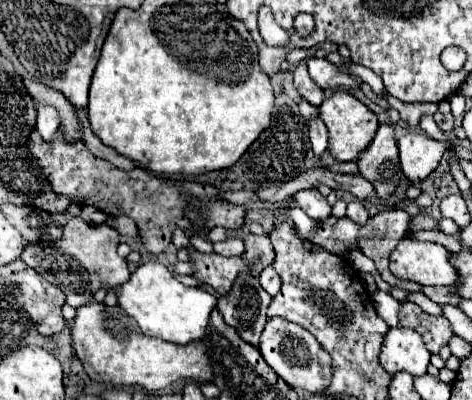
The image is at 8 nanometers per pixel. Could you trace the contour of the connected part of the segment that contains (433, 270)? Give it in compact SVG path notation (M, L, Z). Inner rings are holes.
M402 238L390 254L390 272L422 286L452 286L456 282L456 270L444 246L410 238Z

